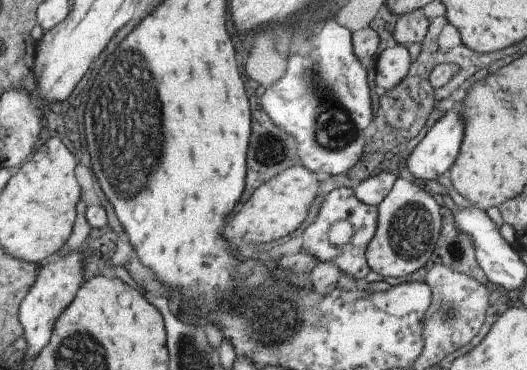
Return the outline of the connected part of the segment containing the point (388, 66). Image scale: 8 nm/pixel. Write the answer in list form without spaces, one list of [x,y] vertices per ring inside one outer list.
[[[395,43],[384,49],[376,60],[375,82],[379,92],[395,89],[410,72],[411,64],[408,46]]]

